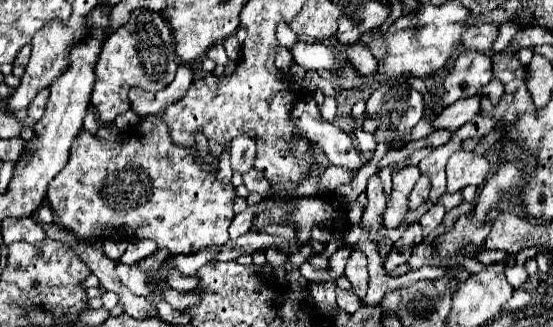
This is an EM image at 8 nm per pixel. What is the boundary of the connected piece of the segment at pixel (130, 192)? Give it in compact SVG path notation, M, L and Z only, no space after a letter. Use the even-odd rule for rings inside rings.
M147 115L119 141L99 139L89 131L81 131L73 141L67 165L49 185L47 201L53 209L55 223L69 229L77 239L153 239L157 247L165 247L171 255L193 255L229 241L227 227L235 215L235 187L217 179L215 163L217 157L209 151L205 135L197 133L191 147L177 145L165 121Z

